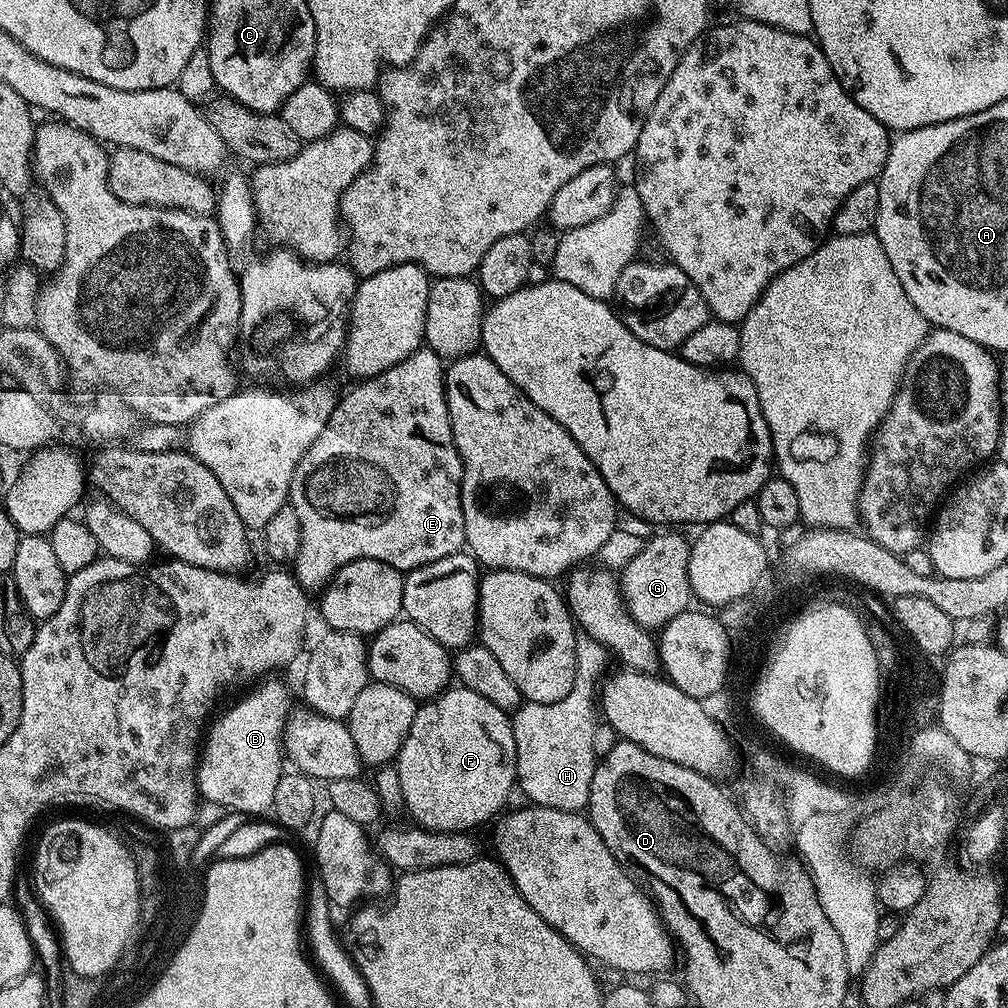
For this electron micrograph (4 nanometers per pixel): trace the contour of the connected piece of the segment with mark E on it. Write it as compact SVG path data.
M422 346L417 352L410 354L410 358L398 362L398 366L390 366L390 370L386 370L382 374L361 379L357 383L360 384L357 388L350 389L345 396L343 393L337 399L334 414L330 414L330 422L326 422L322 434L318 434L318 438L314 438L310 448L302 454L302 458L294 470L288 491L289 501L294 514L298 514L298 526L300 527L300 544L296 547L294 575L301 588L305 590L323 589L338 569L355 560L374 558L399 568L401 572L407 574L413 568L421 568L430 562L438 562L438 558L446 558L465 547L466 526L462 522L462 498L460 497L460 481L464 479L464 463L460 461L456 444L452 440L448 399L444 397L445 371L445 361L431 348Z

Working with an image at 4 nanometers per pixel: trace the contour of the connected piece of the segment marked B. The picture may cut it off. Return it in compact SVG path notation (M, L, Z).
M280 678L257 683L233 708L211 721L196 765L196 787L204 800L218 802L225 810L250 812L246 814L264 814L271 809L278 778L286 768L282 741L288 713L294 707L287 686L276 679Z

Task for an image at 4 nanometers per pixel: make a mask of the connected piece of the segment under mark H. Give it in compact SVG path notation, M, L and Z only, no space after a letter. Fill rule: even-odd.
M583 634L577 635L576 677L570 694L566 694L562 702L550 702L543 706L521 706L511 717L516 747L516 784L519 791L521 788L532 799L529 801L533 805L578 813L583 813L587 809L590 782L594 778L594 770L598 763L598 751L596 752L598 685L605 673L609 671L608 660L610 661L610 653L607 648L603 648L594 638Z

